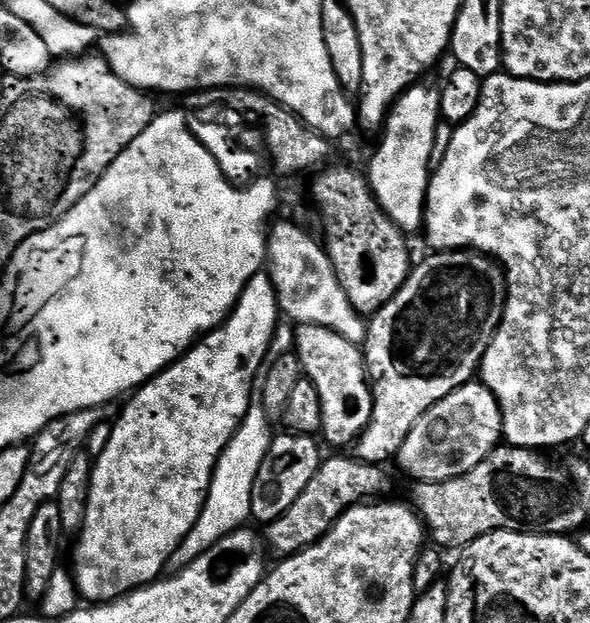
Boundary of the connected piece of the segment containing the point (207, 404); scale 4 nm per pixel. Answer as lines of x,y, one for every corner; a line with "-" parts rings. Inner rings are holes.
258,274
245,285
244,291
240,295
240,300
236,302
235,309
224,320
221,326
217,327
214,331
209,331
195,346
185,351
176,362
169,363
160,374
153,377
153,379
149,379
147,383
135,388
134,394
131,396
133,399
125,405
124,412
120,415
120,424
113,429
112,436
108,439
108,444
100,451
100,456
98,454
95,456
84,525
78,532
80,540
76,543
76,552
73,553
72,564
70,564
70,570
76,580
76,589
89,604
99,605
110,603
114,599
121,599
129,591
134,591
137,587
146,587
149,583
157,582
165,574
174,549
178,549
178,545
182,545
186,533
190,533
190,529
194,529
198,517
204,512
204,503
207,500
208,490
211,487
211,479
215,472
215,467
218,465
219,458
222,457
222,453
228,443
234,437
236,430
239,429
244,418
247,417
252,403
253,382
261,374
262,368
265,366
276,325
281,322
281,319
282,314
279,302
276,299
275,286
272,280
270,280
267,274

